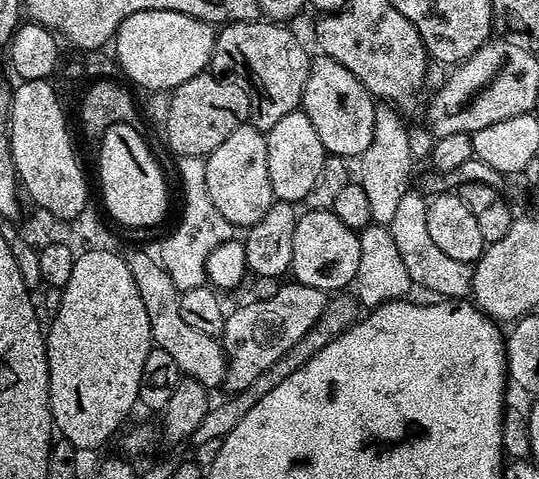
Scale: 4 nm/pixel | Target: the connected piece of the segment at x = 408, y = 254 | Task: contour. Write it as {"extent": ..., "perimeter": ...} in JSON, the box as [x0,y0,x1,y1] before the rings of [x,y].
{"extent":[386,189,473,301],"perimeter":[[[412,189],[405,191],[402,201],[398,201],[394,221],[386,224],[388,231],[393,235],[403,264],[406,265],[406,270],[417,288],[425,287],[428,291],[437,291],[440,294],[437,296],[448,301],[463,300],[472,286],[473,268],[467,263],[450,261],[450,257],[446,257],[446,253],[442,253],[438,245],[434,245],[430,233],[424,231],[425,200],[423,198],[420,200],[414,191]]]}

